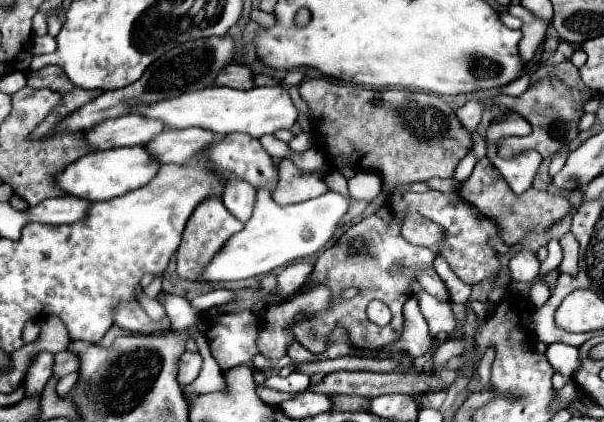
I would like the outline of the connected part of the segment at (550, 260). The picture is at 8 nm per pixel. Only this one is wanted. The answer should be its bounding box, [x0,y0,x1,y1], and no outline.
[537,240,563,278]

